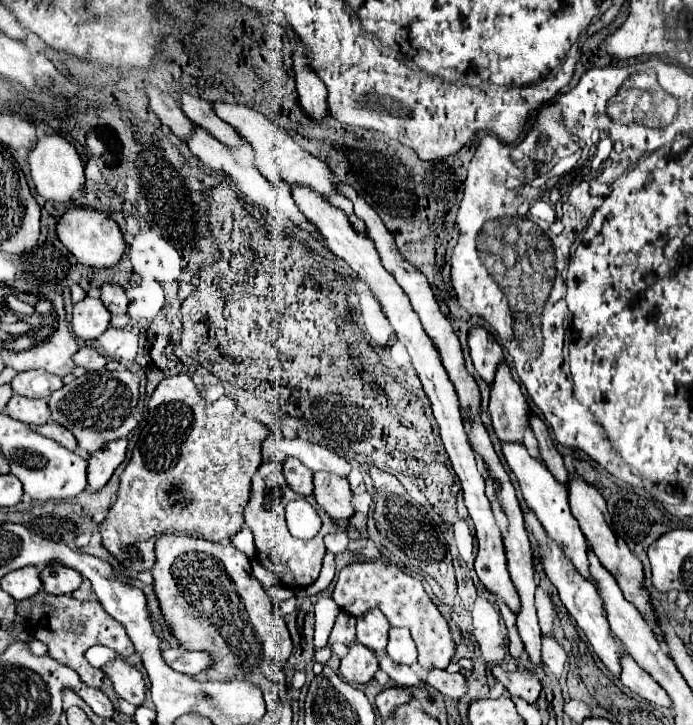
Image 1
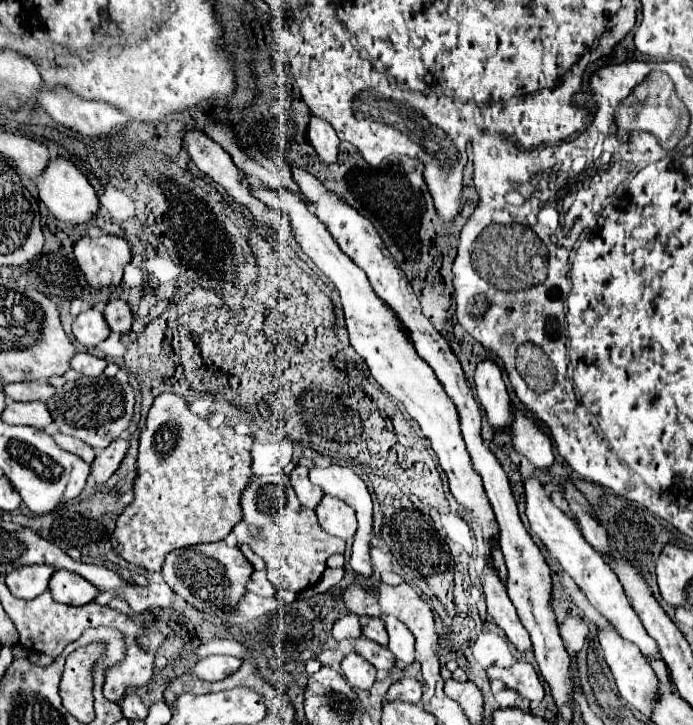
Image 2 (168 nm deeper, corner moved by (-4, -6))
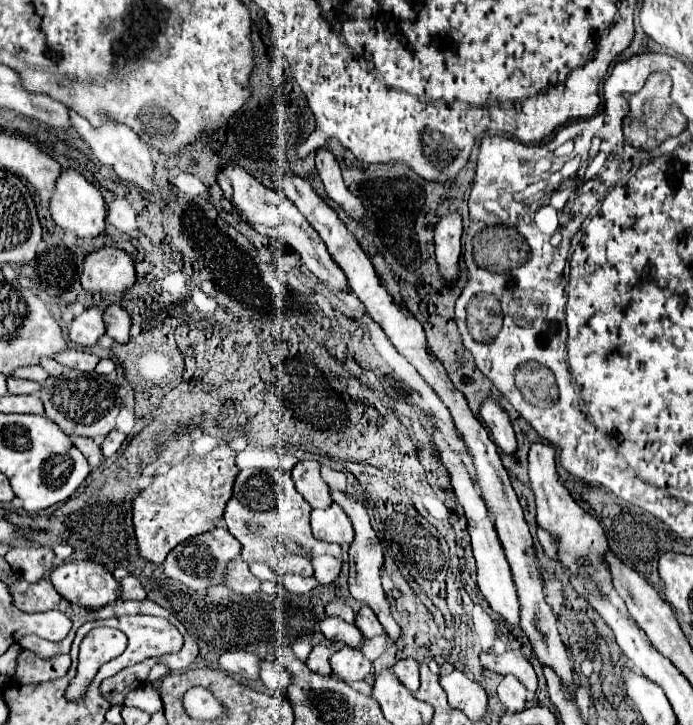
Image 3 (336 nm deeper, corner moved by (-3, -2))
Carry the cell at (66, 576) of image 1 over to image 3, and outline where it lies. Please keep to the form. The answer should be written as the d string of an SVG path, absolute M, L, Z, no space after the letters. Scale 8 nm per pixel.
M67 562L57 566L49 576L53 588L69 602L85 608L101 608L117 600L117 582L113 574L95 562Z

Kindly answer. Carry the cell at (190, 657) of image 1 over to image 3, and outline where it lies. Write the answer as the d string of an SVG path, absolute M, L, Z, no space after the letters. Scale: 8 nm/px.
M233 650L233 652L221 654L219 666L225 672L241 674L243 678L253 678L253 680L259 678L259 658L245 650Z

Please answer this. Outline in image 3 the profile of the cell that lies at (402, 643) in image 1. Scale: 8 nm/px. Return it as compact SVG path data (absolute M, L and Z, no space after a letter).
M329 490L329 492L331 492L333 502L337 502L337 504L347 512L347 516L351 518L353 528L355 528L355 540L351 542L351 548L349 548L349 568L351 568L351 570L349 570L349 592L351 592L353 598L355 598L355 592L357 592L357 598L355 598L355 600L367 604L367 606L375 612L375 616L379 618L379 622L381 622L381 626L385 628L387 636L389 636L393 642L397 642L399 636L401 636L401 628L399 628L397 622L393 620L389 600L387 600L387 596L385 596L385 592L383 592L383 588L381 588L379 568L381 568L381 564L383 564L383 548L381 548L381 542L379 542L375 530L371 528L367 508L365 508L365 504L363 504L357 496L353 496L353 494L349 494L349 492L339 492L339 490Z

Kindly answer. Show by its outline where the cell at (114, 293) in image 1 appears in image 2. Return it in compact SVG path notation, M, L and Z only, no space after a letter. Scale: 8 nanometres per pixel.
M122 300L108 302L106 310L104 310L104 318L106 318L112 332L118 332L118 334L128 334L130 332L132 312L130 312L126 302L122 302Z

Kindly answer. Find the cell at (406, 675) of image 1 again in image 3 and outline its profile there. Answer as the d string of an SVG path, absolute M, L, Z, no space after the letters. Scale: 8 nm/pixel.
M325 618L321 622L321 632L325 638L331 642L337 642L339 646L349 646L349 648L361 648L363 644L363 634L355 624L347 624L341 618Z

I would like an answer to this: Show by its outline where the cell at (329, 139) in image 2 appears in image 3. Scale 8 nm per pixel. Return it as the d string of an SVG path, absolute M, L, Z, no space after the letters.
M327 146L319 148L315 152L315 164L317 164L317 170L319 170L319 176L325 184L325 190L329 194L331 200L335 200L347 214L351 214L353 218L363 218L363 206L361 206L361 200L357 200L343 184L343 178L341 178L341 168L335 160L335 156L331 154L331 150Z

